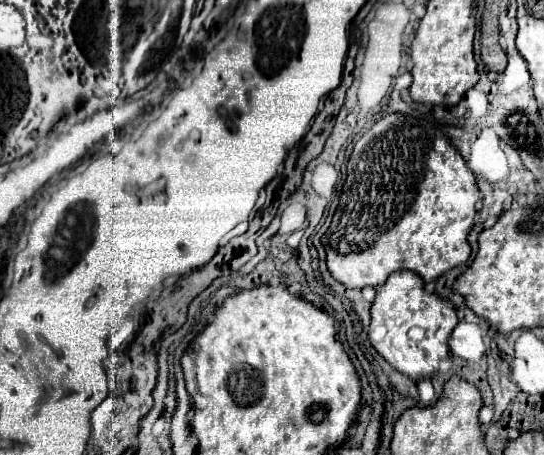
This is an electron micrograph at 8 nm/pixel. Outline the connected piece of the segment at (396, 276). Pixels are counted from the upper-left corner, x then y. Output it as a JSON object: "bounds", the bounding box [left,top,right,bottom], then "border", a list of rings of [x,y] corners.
{"bounds":[369,271,457,381],"border":[[[409,271],[393,273],[393,277],[377,289],[369,323],[369,341],[377,353],[413,381],[431,379],[439,371],[439,363],[449,355],[447,339],[457,325],[453,305],[441,301],[433,293],[425,293],[423,285],[421,277]]]}

